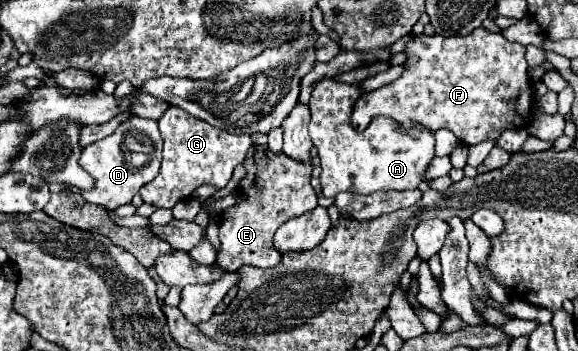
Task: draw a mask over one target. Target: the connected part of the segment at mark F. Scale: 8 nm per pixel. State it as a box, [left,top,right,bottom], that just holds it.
[351,28,533,146]

